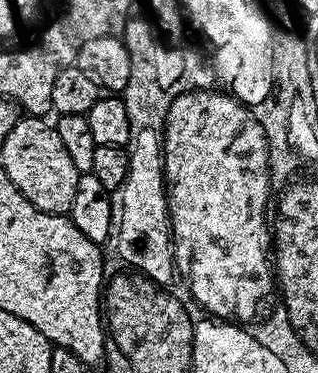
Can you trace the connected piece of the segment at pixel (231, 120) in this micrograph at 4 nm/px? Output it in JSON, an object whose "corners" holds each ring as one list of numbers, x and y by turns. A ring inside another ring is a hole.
{"corners":[[187,90,187,91,183,91,183,93,182,93,182,94,181,94,181,95,180,95,180,97,178,97,178,98,174,98,174,99,173,99,173,103,172,103,172,106,171,106,171,108,170,108,170,109,169,109,169,111,168,111,168,119,167,119,167,121,166,121,166,122,165,122,165,133,164,133,164,135,163,135,163,142,160,142,160,149,158,149,158,154,157,154,157,157,158,157,158,177,159,177,159,182,160,182,160,184,161,184,161,188,160,188,160,192,161,192,161,195,162,195,162,208,163,208,163,211,164,211,164,212,165,212,165,219,164,219,164,223,166,223,166,235,168,235,168,253,170,253,170,277,168,277,168,279,166,279,166,281,148,281,148,283,149,283,149,284,150,284,150,287,154,287,154,290,155,290,155,291,158,291,158,293,159,293,159,294,162,294,162,295,166,295,166,298,168,298,168,299,173,299,173,301,174,301,174,303,177,303,177,305,178,305,178,307,180,307,180,308,182,308,182,314,184,314,184,315,185,315,185,316,186,316,186,321,187,321,187,323,188,323,188,324,189,324,189,329,190,329,190,352,191,352,191,354,192,354,192,357,194,357,194,356,195,356,195,355,196,355,196,347,198,347,198,331,199,331,199,328,200,328,200,327,202,327,202,324,206,324,206,323,214,323,214,324,216,324,216,325,236,325,236,326,240,326,240,327,243,327,243,328,246,328,246,329,254,329,254,327,258,327,258,325,266,325,266,323,268,323,268,321,270,321,270,319,272,319,272,317,274,317,274,315,276,315,276,313,278,313,278,311,280,311,280,309,281,309,281,308,280,308,280,281,278,281,278,279,280,279,280,277,278,277,278,269,276,269,276,255,274,255,274,245,272,245,272,215,270,215,270,209,272,209,272,155,270,155,270,149,268,149,268,139,267,139,267,137,266,137,266,133,265,133,265,131,264,131,264,129,263,129,263,127,262,127,262,122,261,122,261,120,260,120,260,119,259,119,259,118,258,118,258,117,257,117,257,116,256,116,256,117,254,117,254,116,253,116,253,115,252,115,252,114,251,114,251,113,253,113,253,112,252,112,252,111,251,111,251,110,250,110,250,109,249,109,249,108,248,108,248,107,247,107,247,106,245,106,245,105,243,105,243,104,242,104,242,103,240,103,240,102,239,102,239,101,238,101,238,100,236,100,236,98,235,98,235,96,232,96,232,95,231,95,231,94,228,94,228,93,225,93,225,92,222,92,222,91,219,91,219,92,220,92,220,93,218,93,218,92,216,92,216,91,190,91,190,90]]}

